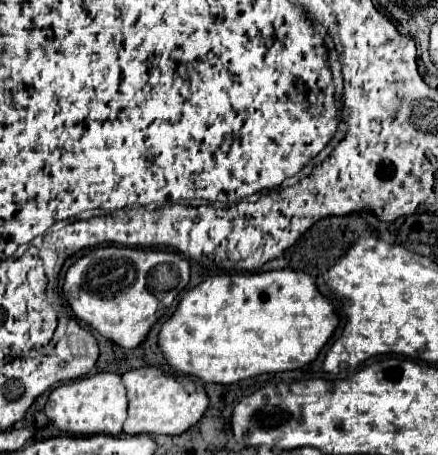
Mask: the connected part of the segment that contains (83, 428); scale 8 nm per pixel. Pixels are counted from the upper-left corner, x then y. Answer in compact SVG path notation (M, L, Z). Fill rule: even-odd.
M101 372L89 378L73 380L57 386L49 394L43 412L61 432L69 432L75 436L91 436L91 434L119 436L123 422L127 418L125 386L121 382L121 376L113 372Z

